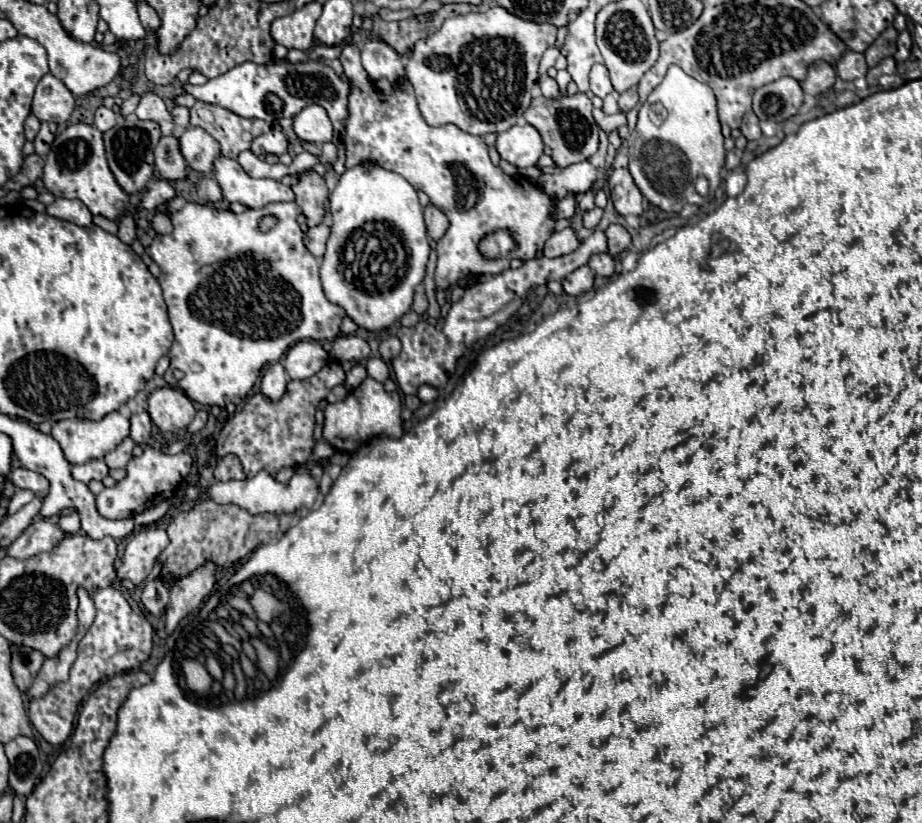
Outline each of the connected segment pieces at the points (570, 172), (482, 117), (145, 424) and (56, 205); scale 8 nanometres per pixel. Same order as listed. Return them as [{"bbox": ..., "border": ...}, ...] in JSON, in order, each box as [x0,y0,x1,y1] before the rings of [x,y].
[{"bbox":[537,162,597,202],"border":[[[591,162],[571,164],[569,168],[555,170],[555,174],[543,174],[537,184],[553,200],[559,202],[565,196],[577,196],[593,190],[597,180],[597,168]]]},{"bbox":[405,6,555,136],"border":[[[493,6],[487,12],[447,18],[435,34],[419,40],[407,60],[405,78],[413,84],[419,110],[429,126],[455,124],[473,136],[501,134],[515,126],[529,108],[539,84],[539,62],[555,42],[555,24],[521,20]]]},{"bbox":[131,412,151,446],"border":[[[141,412],[141,414],[133,414],[131,416],[131,438],[139,444],[139,446],[145,446],[151,438],[151,418],[147,412]]]},{"bbox":[47,198,91,226],"border":[[[55,198],[53,204],[47,206],[47,214],[73,222],[77,226],[91,226],[91,212],[81,200],[67,200],[67,198]]]}]

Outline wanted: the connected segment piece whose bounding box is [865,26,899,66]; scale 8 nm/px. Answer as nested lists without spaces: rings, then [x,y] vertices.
[[[889,26],[885,32],[881,32],[881,36],[865,50],[865,58],[869,66],[875,66],[879,60],[893,56],[897,52],[897,30],[893,26]]]

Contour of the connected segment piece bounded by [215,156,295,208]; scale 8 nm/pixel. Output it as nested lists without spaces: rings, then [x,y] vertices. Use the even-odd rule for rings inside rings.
[[[225,156],[215,160],[215,178],[229,202],[239,202],[249,208],[295,200],[291,186],[271,178],[251,178],[237,160],[229,160]]]

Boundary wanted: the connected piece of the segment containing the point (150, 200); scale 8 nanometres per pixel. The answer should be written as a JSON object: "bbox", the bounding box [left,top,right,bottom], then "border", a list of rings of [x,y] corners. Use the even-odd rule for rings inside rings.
{"bbox":[141,180,175,208],"border":[[[155,180],[147,186],[147,194],[141,200],[141,208],[159,208],[175,198],[175,190],[167,180]]]}

